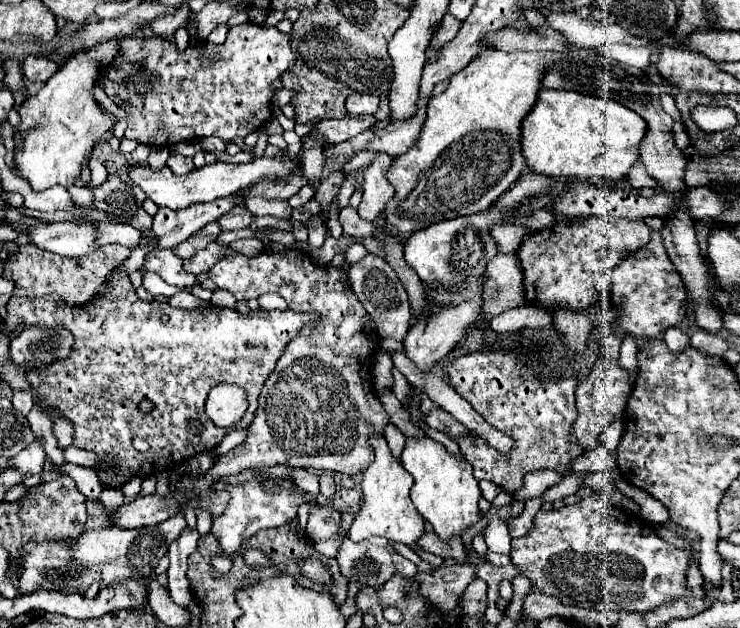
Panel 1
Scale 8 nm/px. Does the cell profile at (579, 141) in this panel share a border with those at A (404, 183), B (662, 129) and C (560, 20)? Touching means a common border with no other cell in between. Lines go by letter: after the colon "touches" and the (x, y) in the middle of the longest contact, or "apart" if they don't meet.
A: touches (520, 129)
B: touches (608, 99)
C: apart

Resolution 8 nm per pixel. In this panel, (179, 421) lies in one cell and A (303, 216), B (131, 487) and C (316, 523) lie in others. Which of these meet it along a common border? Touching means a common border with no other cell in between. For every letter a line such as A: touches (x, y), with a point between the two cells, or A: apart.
A: apart
B: touches (132, 478)
C: apart

